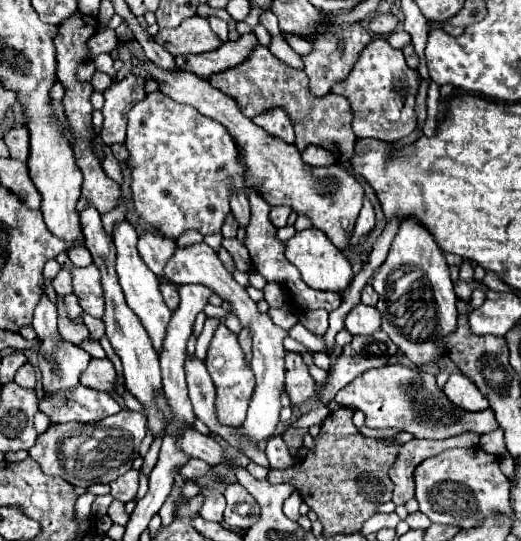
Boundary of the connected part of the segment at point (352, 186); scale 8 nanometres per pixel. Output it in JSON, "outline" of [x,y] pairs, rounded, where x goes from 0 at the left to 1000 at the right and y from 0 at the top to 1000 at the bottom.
{"outline":[[[278,111],[274,129],[305,155],[305,170],[332,181],[336,189],[363,192],[378,200],[386,211],[424,226],[459,262],[466,296],[474,299],[474,348],[497,351],[501,362],[520,377],[551,377],[570,396],[589,399],[608,425],[620,425],[639,451],[655,451],[655,462],[666,458],[666,440],[681,418],[681,407],[689,399],[689,388],[697,381],[697,348],[693,340],[670,322],[662,311],[639,303],[628,311],[605,311],[589,307],[578,296],[574,277],[562,266],[547,266],[539,255],[524,255],[509,248],[497,233],[486,229],[486,222],[470,218],[455,192],[432,177],[424,166],[409,163],[397,148],[386,148],[382,140],[351,129],[313,129],[305,122],[294,122],[290,111]]]}

